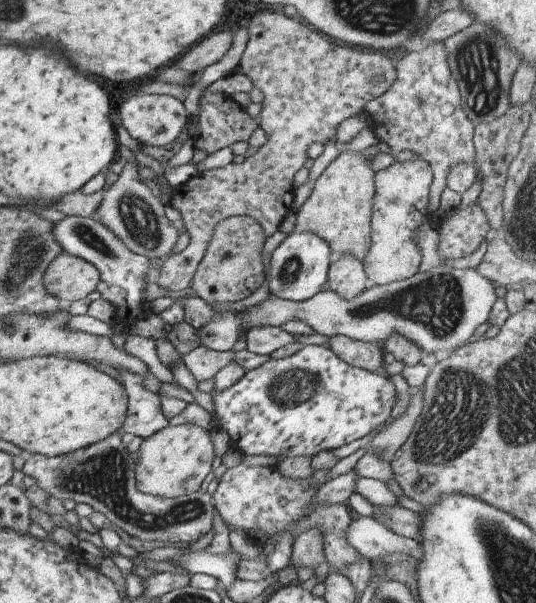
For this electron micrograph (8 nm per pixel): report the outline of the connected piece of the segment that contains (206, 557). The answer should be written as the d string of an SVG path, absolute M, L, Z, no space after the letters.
M232 547L228 553L221 555L203 550L180 555L173 560L190 574L201 573L212 576L224 586L230 586L234 583L238 578L239 562L244 561Z

